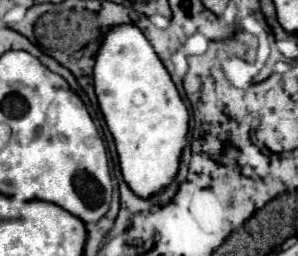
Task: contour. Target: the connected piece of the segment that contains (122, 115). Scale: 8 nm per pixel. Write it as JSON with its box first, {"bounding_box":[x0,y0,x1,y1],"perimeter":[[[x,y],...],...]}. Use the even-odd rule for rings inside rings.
{"bounding_box":[94,24,188,198],"perimeter":[[[134,24],[126,26],[114,26],[110,34],[102,40],[98,52],[96,52],[96,64],[94,64],[94,92],[100,104],[100,110],[104,114],[106,126],[114,138],[120,170],[130,186],[130,190],[140,198],[150,198],[152,194],[160,192],[164,186],[168,186],[176,172],[180,162],[180,152],[186,146],[186,132],[188,132],[188,110],[170,80],[168,70],[160,62],[158,54],[154,52],[148,38],[142,34],[142,30]]]}

